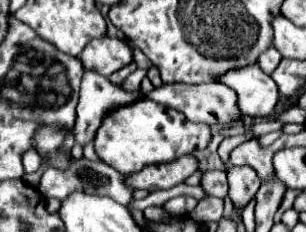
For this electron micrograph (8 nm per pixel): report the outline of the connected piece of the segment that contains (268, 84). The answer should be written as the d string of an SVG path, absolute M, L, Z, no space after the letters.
M258 64L256 66L246 66L244 70L230 70L230 74L220 76L218 82L222 82L222 80L224 80L224 84L228 84L230 88L236 90L240 110L244 110L244 114L248 114L252 118L268 118L268 116L274 114L276 106L280 104L280 92L278 92L276 82L268 74L264 74Z

